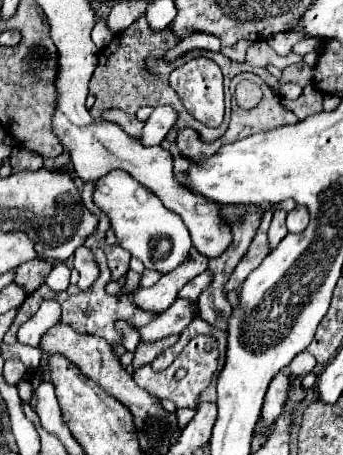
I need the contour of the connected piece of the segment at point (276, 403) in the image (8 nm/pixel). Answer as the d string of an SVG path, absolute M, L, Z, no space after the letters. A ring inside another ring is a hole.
M279 372L273 378L273 384L269 384L269 390L267 390L267 396L265 396L265 402L263 402L263 414L261 414L263 424L257 430L257 434L263 434L265 428L281 414L283 404L285 404L287 394L289 394L289 384L291 384L291 380L283 372Z

